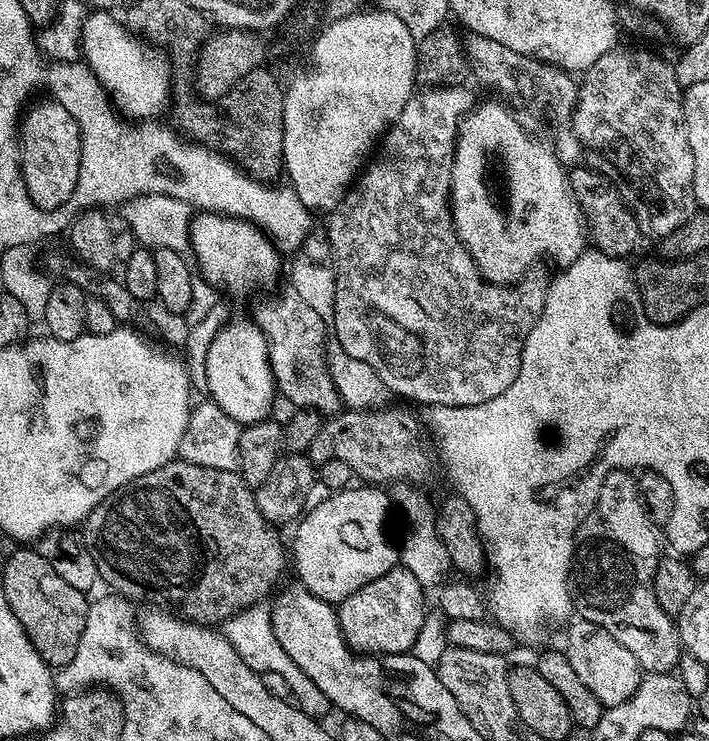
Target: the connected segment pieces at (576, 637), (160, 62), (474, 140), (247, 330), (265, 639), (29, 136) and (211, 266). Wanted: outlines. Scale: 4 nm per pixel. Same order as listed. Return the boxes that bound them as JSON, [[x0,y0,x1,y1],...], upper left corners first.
[[562,618,642,709],[80,10,173,122],[450,99,590,284],[202,319,278,426],[222,603,330,718],[20,98,83,209],[192,212,281,292]]

